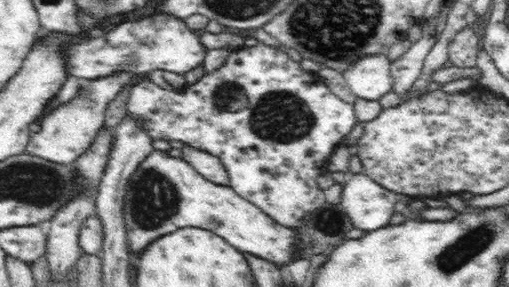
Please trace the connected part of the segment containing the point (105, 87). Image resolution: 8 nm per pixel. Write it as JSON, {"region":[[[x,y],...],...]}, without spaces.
{"region":[[[120,71],[112,75],[104,75],[103,77],[95,78],[95,80],[86,81],[82,79],[85,84],[81,84],[77,96],[71,102],[65,102],[53,110],[49,110],[45,116],[41,117],[41,122],[37,122],[41,128],[39,132],[30,135],[28,144],[26,145],[26,153],[34,155],[37,158],[46,159],[49,162],[61,163],[69,165],[77,161],[90,147],[97,141],[98,132],[104,126],[104,115],[107,104],[121,92],[125,85],[131,85],[132,74],[129,71]]]}

